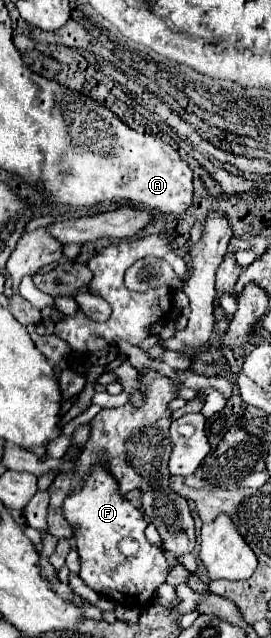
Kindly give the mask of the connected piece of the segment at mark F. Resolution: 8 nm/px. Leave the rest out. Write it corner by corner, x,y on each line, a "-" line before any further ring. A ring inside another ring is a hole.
95,463
85,475
81,489
73,489
63,501
63,515
73,527
75,545
81,561
81,579
101,595
113,597
117,603
125,603
129,599
137,601
137,605
145,605
153,599
157,587
165,583
169,573
167,559
163,549
151,545
145,539
147,521
143,513
135,509
123,495
117,491
117,481
109,475
107,467
-
121,539
135,539
139,543
139,551
135,555
125,557
119,551

